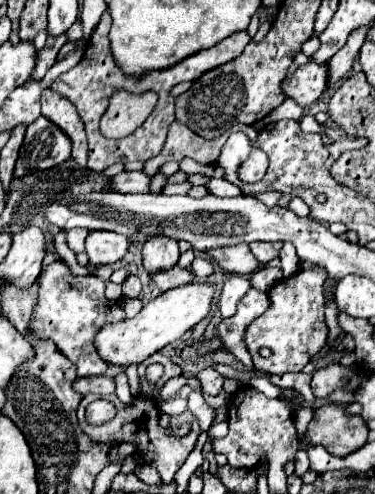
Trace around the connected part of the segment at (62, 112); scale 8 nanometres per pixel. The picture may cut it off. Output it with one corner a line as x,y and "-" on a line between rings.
52,87
42,91
42,115
58,125
72,139
72,157
84,167
86,165
86,133
84,123
74,111
74,105
64,97
54,93

